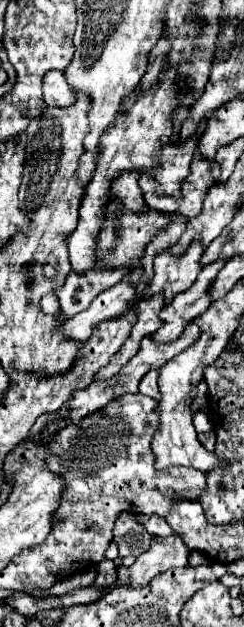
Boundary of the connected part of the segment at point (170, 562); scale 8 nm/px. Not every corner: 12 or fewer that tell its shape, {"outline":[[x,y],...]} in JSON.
{"outline":[[177,535],[157,537],[131,567],[125,587],[141,589],[163,571],[187,567],[189,549]]}

